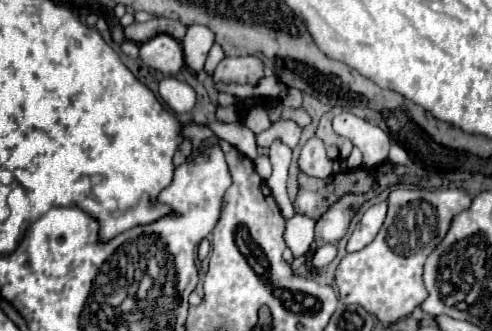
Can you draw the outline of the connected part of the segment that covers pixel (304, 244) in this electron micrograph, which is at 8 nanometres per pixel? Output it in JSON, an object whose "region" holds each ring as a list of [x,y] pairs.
{"region":[[[294,213],[290,219],[286,219],[284,241],[292,249],[294,257],[306,255],[310,243],[314,241],[314,221],[306,215]]]}

